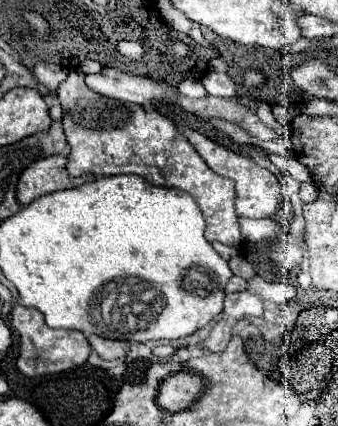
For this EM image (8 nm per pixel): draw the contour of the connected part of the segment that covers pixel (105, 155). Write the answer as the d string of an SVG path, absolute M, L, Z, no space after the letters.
M81 70L69 74L69 78L59 86L57 98L63 108L63 130L71 146L67 172L73 178L89 172L95 176L139 174L155 186L179 188L191 194L199 204L207 222L207 242L217 240L227 246L241 244L239 222L233 208L235 184L229 178L215 174L167 116L91 92L83 82Z

